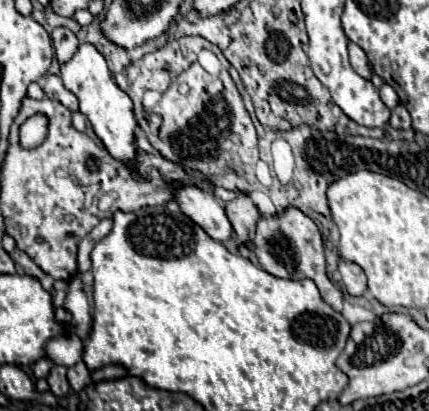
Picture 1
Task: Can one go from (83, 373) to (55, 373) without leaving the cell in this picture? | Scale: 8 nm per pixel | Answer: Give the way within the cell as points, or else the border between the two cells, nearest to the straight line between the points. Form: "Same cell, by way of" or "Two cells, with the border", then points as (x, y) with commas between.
Two cells, with the border (67, 368), (67, 379), (71, 386), (71, 392)

